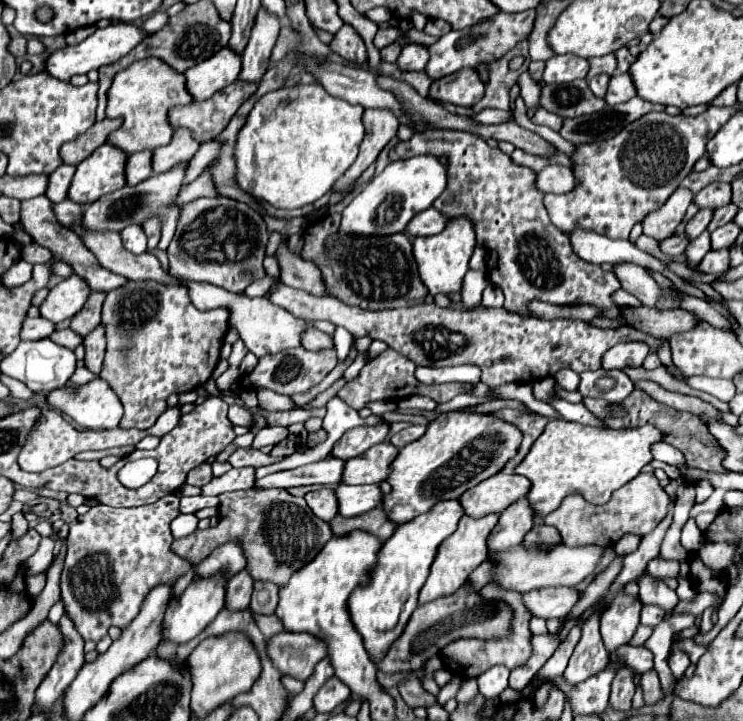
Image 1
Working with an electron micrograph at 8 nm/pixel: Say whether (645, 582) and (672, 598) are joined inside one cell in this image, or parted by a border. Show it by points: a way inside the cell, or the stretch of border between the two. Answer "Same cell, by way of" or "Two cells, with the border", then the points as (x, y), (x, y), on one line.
Same cell, by way of (656, 600)

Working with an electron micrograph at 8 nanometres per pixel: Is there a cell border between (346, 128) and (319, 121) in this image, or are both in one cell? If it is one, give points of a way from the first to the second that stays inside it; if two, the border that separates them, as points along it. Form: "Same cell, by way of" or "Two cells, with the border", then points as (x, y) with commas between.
Same cell, by way of (333, 127)

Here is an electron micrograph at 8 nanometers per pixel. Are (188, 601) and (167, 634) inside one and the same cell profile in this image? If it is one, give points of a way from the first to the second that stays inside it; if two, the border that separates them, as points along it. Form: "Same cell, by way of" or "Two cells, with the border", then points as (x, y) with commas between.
Same cell, by way of (177, 620)

